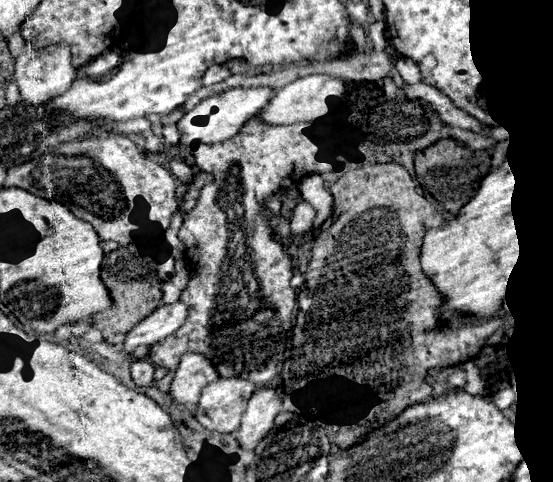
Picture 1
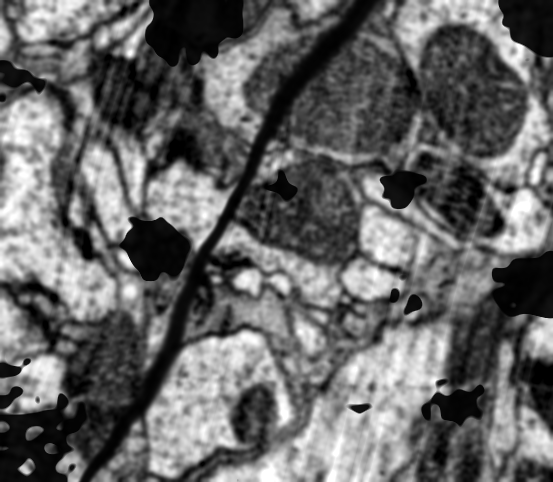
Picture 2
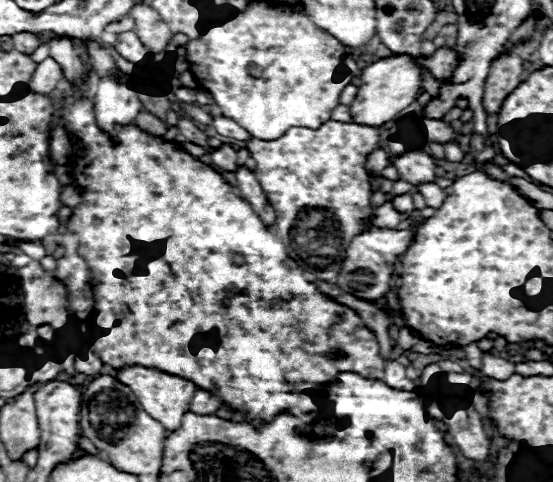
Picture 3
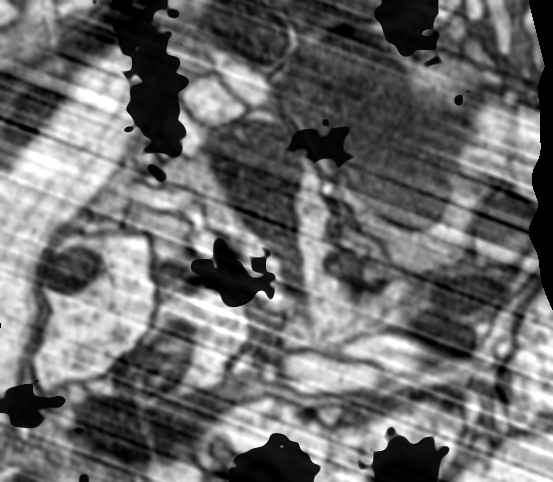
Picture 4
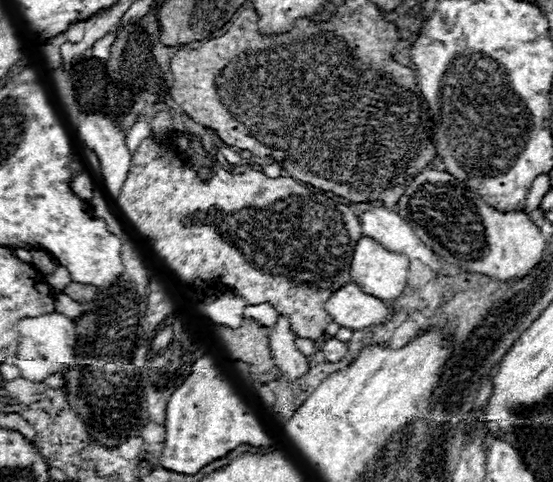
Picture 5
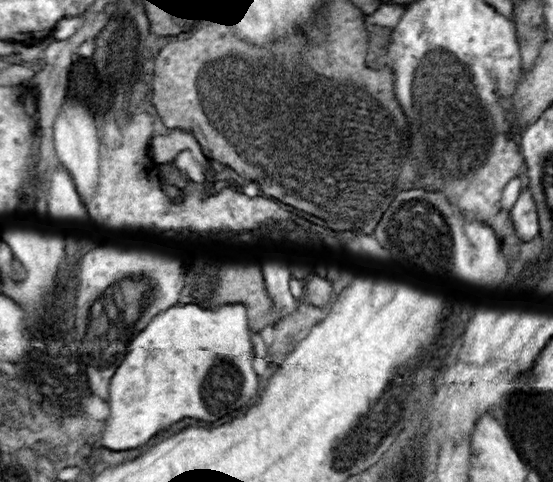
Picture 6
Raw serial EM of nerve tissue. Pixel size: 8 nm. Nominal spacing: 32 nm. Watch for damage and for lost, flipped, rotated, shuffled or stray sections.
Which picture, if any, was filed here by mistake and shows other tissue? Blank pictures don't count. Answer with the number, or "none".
3

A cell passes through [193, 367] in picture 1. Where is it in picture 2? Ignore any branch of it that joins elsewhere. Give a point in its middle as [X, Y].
[365, 282]

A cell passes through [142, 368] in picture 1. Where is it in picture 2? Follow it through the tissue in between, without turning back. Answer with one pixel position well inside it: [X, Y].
[355, 325]

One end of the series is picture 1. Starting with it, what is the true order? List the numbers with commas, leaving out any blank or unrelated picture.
1, 6, 4, 5, 2

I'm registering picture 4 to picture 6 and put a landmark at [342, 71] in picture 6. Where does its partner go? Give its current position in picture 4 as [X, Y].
[414, 82]

